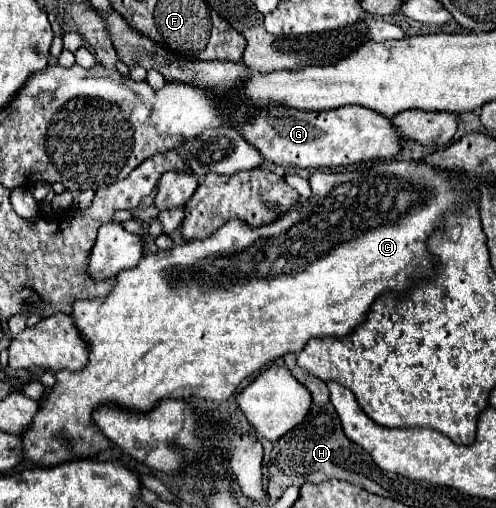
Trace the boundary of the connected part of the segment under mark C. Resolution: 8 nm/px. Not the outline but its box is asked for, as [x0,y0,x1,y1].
[21,161,479,467]

